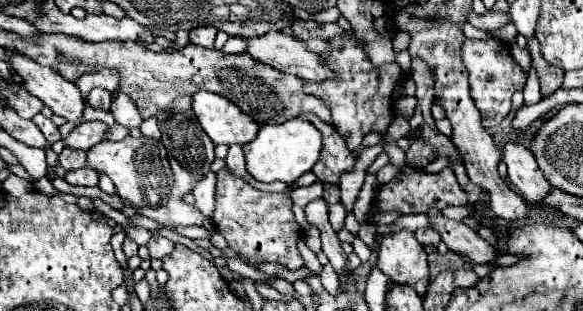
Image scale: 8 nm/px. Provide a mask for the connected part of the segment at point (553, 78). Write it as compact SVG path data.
M532 40L528 44L528 50L532 54L532 66L536 68L538 76L540 76L540 86L542 86L542 94L550 96L556 88L562 86L562 76L564 72L560 68L552 68L550 64L546 64L546 60L540 56L540 46L536 44L536 40Z

